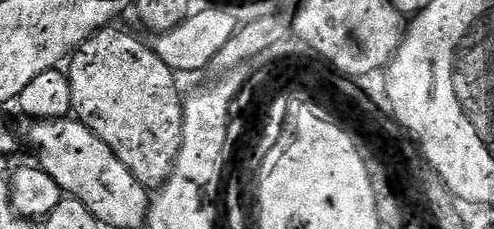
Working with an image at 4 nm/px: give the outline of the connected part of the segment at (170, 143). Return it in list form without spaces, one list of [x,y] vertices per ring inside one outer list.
[[[116,29],[100,30],[87,38],[71,55],[66,73],[70,80],[72,109],[75,117],[106,143],[110,152],[114,152],[114,156],[130,168],[143,186],[159,188],[171,176],[184,143],[184,104],[180,86],[176,83],[178,74],[152,51],[147,41],[139,42],[134,35]]]

